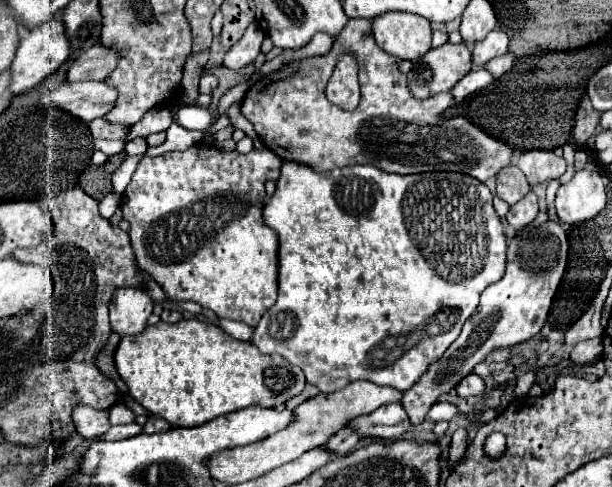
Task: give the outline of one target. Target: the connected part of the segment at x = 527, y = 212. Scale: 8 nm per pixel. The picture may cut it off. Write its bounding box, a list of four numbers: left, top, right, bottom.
[506,191,538,231]

